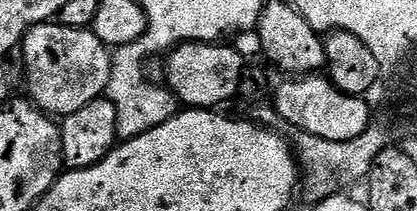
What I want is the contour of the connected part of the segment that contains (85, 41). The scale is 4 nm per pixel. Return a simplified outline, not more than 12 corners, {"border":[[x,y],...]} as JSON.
{"border":[[32,26],[23,86],[50,116],[102,97],[110,47],[92,29]]}

